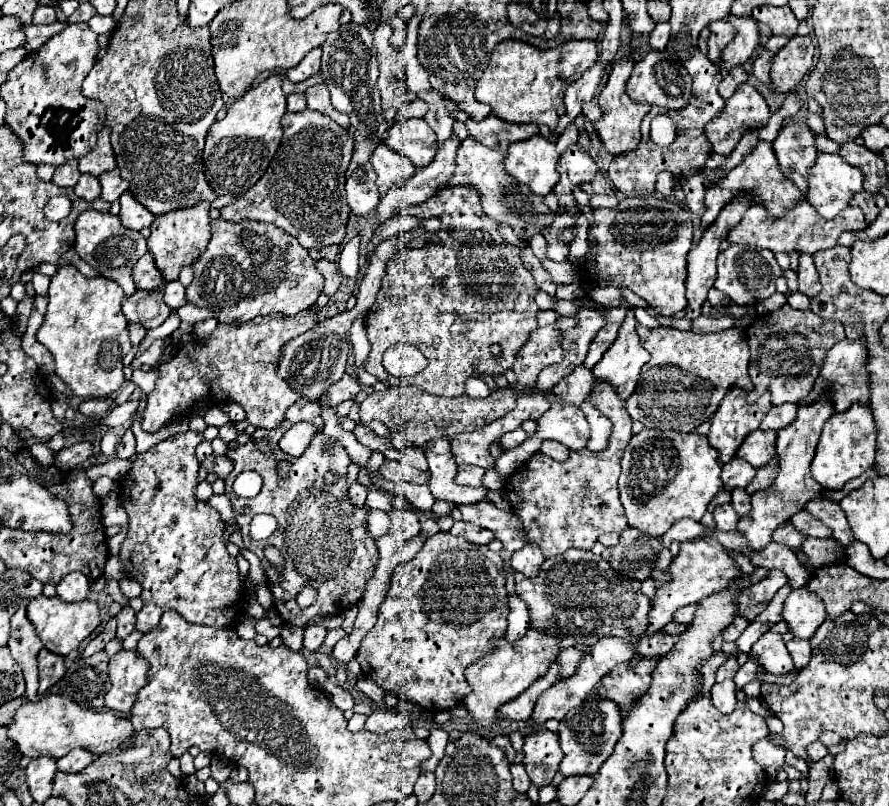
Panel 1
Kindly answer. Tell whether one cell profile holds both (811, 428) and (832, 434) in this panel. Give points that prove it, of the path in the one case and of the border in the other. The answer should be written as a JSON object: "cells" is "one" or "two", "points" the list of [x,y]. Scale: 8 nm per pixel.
{"cells":"two","points":[[825,491],[813,479],[810,466],[816,453],[823,425],[836,412]]}

